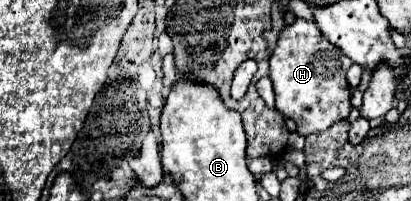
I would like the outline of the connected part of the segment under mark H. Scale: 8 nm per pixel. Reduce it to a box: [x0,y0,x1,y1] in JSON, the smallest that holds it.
[270,17,352,135]

